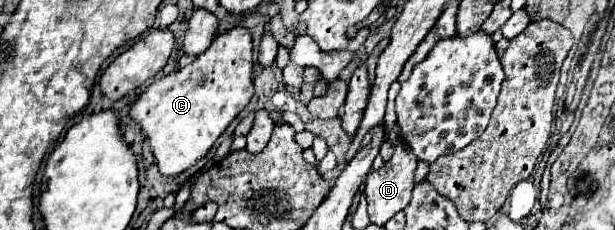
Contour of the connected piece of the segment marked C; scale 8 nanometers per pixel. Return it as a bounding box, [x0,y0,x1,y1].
[129,28,255,178]

